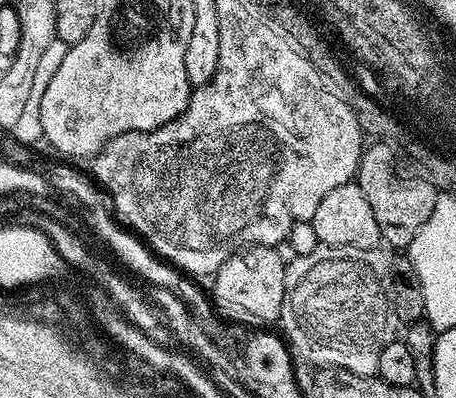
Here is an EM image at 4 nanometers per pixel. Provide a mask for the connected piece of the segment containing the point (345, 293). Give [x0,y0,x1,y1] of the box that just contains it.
[278,245,398,375]

